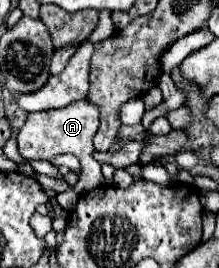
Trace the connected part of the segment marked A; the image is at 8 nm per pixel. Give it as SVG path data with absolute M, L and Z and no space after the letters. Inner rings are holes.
M88 99L70 103L68 107L60 107L56 111L38 111L38 113L28 113L24 127L18 131L18 151L24 159L32 161L32 159L50 159L62 153L72 153L78 157L80 161L81 174L76 183L74 190L82 195L100 187L100 183L104 183L104 175L100 169L100 163L94 161L92 151L92 139L96 135L96 127L98 127L98 111L96 107L92 107L92 103L88 103Z

